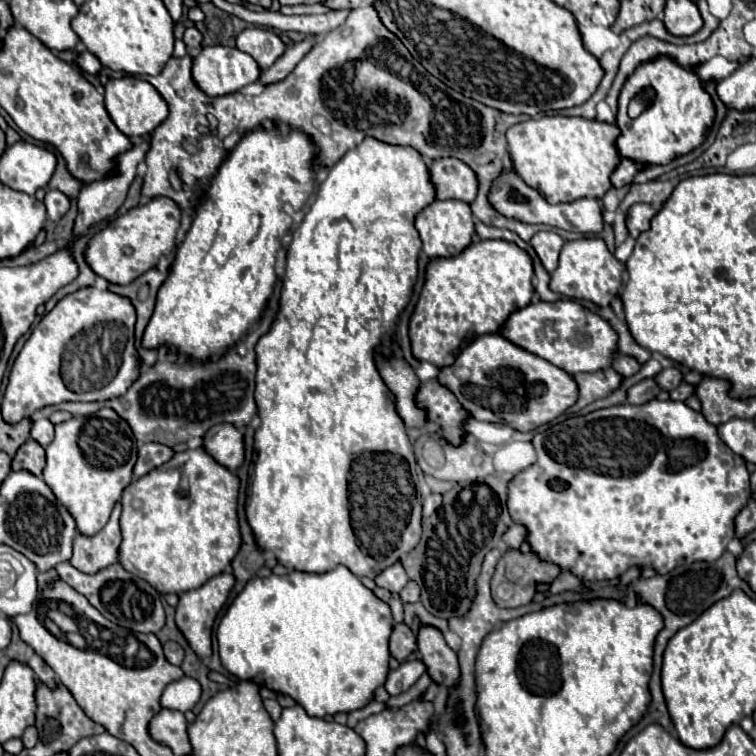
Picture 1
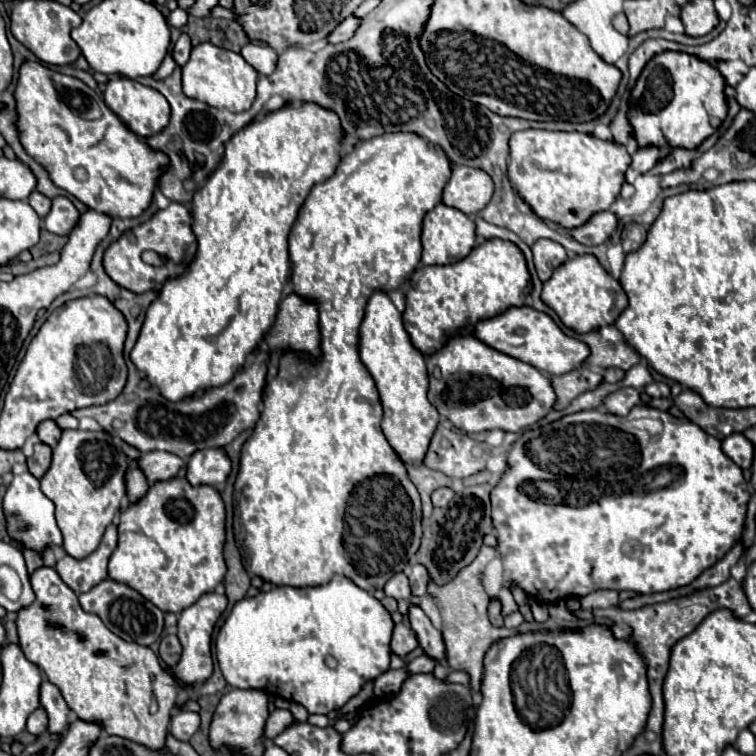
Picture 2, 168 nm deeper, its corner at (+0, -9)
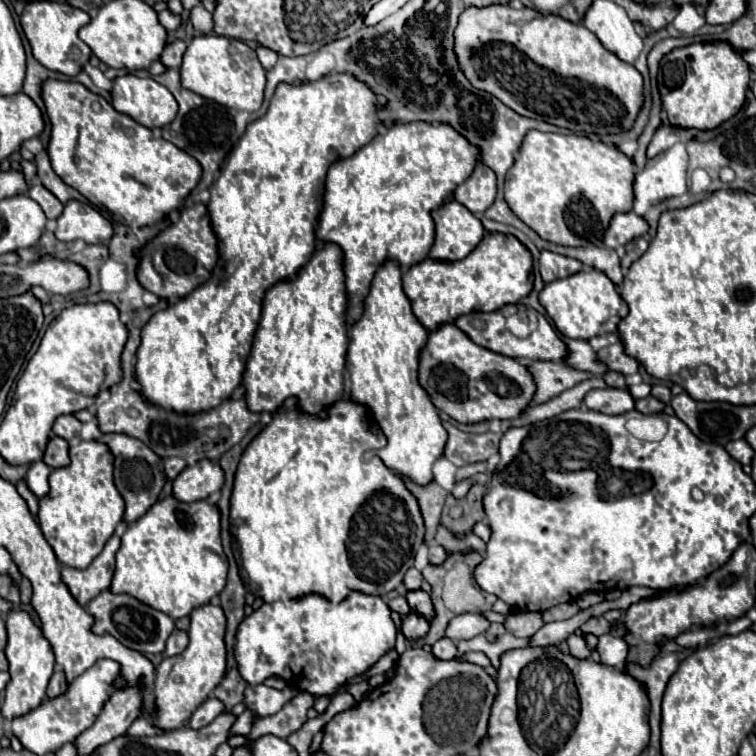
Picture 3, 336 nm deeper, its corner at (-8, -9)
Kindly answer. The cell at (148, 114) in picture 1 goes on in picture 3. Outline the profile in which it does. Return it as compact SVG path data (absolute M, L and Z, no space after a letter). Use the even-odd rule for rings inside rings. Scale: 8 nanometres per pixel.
M131 73L113 81L111 99L119 113L133 117L137 123L149 129L165 127L177 115L177 101L167 87Z

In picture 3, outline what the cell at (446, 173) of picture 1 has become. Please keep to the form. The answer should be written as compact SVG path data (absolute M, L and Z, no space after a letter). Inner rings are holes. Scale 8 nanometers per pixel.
M477 163L471 177L455 189L455 201L465 205L471 213L487 211L493 205L495 195L497 195L497 177L483 163Z

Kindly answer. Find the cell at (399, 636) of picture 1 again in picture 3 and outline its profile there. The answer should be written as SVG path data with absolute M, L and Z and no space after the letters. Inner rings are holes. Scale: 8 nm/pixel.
M409 613L401 625L401 633L405 635L407 641L417 641L425 637L427 629L429 629L429 621L425 617L419 617L417 613Z

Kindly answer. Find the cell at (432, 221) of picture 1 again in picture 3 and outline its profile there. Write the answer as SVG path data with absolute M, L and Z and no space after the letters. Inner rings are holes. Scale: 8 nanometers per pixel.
M449 201L433 211L435 243L429 253L431 259L459 261L465 259L483 239L485 229L481 221L457 201Z

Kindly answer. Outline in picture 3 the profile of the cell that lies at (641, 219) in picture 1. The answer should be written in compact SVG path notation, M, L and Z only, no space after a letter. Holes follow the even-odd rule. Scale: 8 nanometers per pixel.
M637 237L637 239L629 241L625 245L625 255L621 257L621 265L627 269L633 261L637 261L645 253L645 249L647 249L647 241L643 237Z

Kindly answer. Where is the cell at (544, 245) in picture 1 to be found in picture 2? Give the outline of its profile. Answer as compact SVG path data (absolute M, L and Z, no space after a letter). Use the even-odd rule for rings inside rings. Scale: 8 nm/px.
M539 239L533 247L533 261L535 261L535 269L537 269L537 275L541 281L547 281L551 277L551 273L563 265L567 261L567 253L565 249L551 241L551 239Z

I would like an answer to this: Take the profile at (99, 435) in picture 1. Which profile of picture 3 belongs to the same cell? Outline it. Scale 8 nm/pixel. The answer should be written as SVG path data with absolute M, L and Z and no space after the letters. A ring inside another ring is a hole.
M79 441L69 447L71 463L49 475L49 497L39 501L39 527L63 565L85 569L105 547L123 519L125 501L113 481L113 453L101 441Z

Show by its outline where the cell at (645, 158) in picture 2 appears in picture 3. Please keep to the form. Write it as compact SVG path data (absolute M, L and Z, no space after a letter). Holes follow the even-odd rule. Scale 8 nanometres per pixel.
M663 125L657 129L653 141L649 143L647 147L647 159L653 159L655 155L671 149L675 143L683 141L687 143L689 139L693 139L695 131L687 131L687 129L679 129L679 127L673 127L673 125Z

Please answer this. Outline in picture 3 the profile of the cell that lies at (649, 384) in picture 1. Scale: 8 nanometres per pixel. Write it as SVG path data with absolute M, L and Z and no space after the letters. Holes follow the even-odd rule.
M595 389L585 395L583 403L607 415L623 415L635 409L635 399L627 389Z

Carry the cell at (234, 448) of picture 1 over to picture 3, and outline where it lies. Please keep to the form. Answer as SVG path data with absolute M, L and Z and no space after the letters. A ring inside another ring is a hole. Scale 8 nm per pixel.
M201 459L193 467L185 467L173 481L173 495L179 497L179 501L199 501L219 491L223 483L223 469L209 459Z

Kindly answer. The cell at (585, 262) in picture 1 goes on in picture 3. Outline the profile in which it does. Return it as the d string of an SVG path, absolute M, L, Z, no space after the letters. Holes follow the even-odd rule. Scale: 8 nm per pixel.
M583 269L565 279L547 283L539 293L539 301L555 321L555 327L571 339L591 339L617 331L617 323L627 315L627 303L617 293L613 281L597 269Z

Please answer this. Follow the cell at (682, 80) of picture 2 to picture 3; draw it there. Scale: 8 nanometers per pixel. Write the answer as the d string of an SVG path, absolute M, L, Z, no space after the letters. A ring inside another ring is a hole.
M693 43L687 47L673 49L661 59L657 75L661 109L667 111L669 125L681 129L709 131L719 127L723 121L731 119L743 107L747 85L749 85L749 65L741 59L741 55L735 49L731 49L729 43Z

